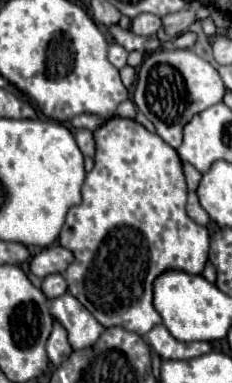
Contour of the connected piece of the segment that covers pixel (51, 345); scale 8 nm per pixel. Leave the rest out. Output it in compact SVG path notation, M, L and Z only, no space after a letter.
M53 319L53 331L51 331L49 339L47 339L47 355L49 355L51 363L61 365L67 359L67 355L71 355L71 351L73 349L71 349L71 345L67 341L65 327L59 321Z

